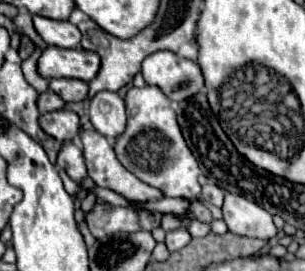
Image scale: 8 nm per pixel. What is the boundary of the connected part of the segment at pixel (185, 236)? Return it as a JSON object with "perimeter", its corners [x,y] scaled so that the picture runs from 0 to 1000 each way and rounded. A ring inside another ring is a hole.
{"perimeter":[[[587,838],[587,845],[574,845],[574,852],[554,852],[548,875],[541,875],[541,904],[548,904],[554,926],[593,919],[593,911],[607,911],[620,889],[626,889],[626,867],[620,867],[620,852],[613,852],[607,838]]]}

